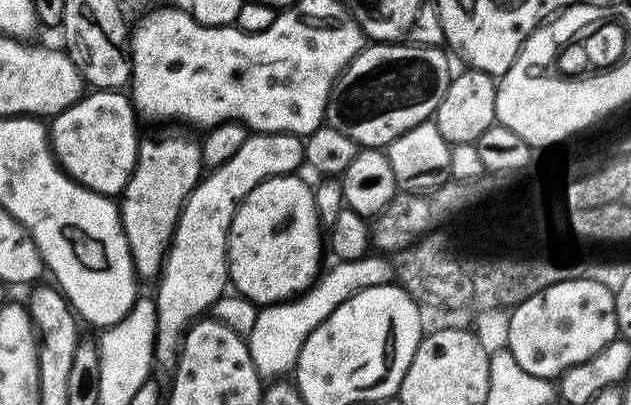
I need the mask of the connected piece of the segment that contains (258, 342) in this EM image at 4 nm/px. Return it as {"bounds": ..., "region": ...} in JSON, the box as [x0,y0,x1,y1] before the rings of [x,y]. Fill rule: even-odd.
{"bounds":[246,253,395,377],"region":[[[368,253],[358,260],[339,261],[332,265],[299,297],[277,305],[263,306],[257,312],[259,314],[246,340],[261,376],[280,377],[287,374],[284,373],[286,371],[291,372],[306,339],[338,306],[366,287],[391,284],[395,278],[391,260],[380,253]]]}

